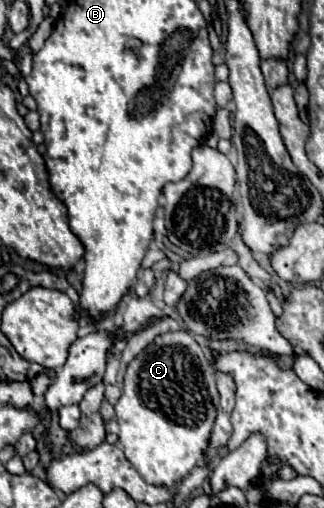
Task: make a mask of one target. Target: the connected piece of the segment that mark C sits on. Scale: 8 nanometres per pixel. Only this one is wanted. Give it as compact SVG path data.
M172 331L158 335L126 369L122 397L116 403L116 421L120 425L118 445L140 477L152 485L176 485L202 459L220 403L210 363L190 331Z

